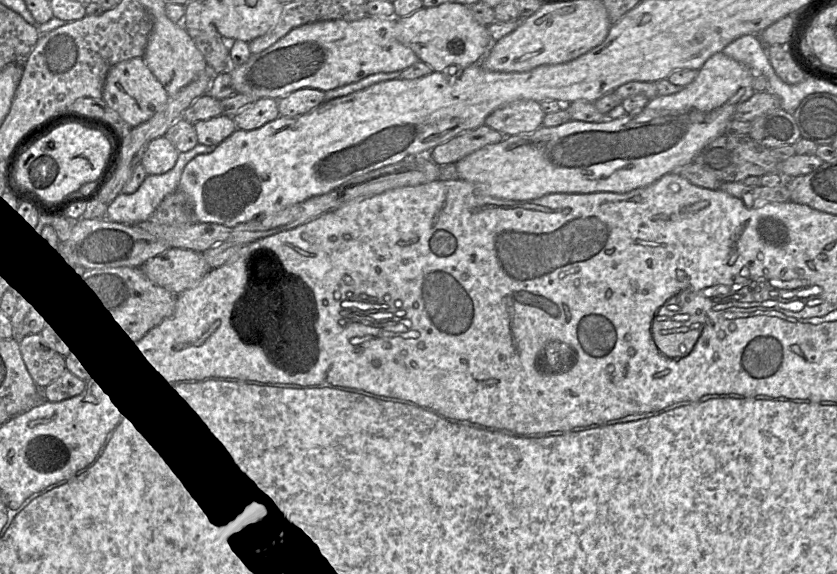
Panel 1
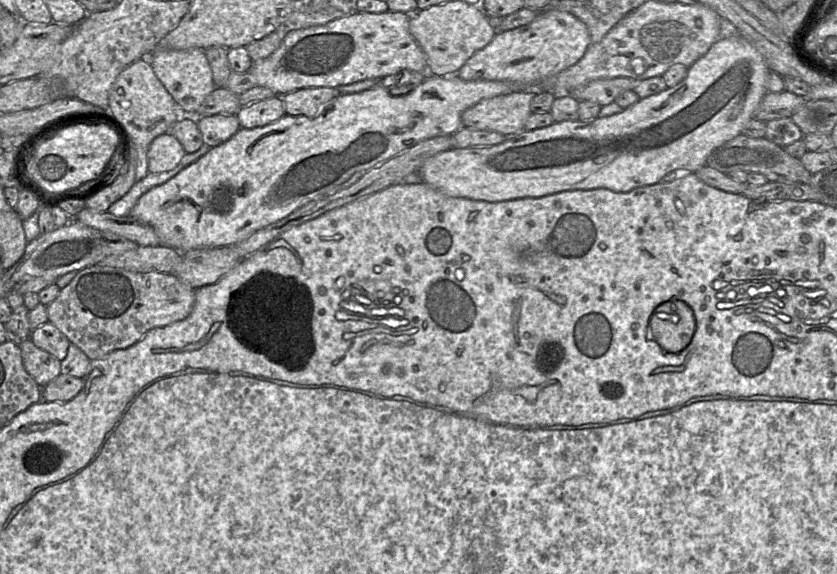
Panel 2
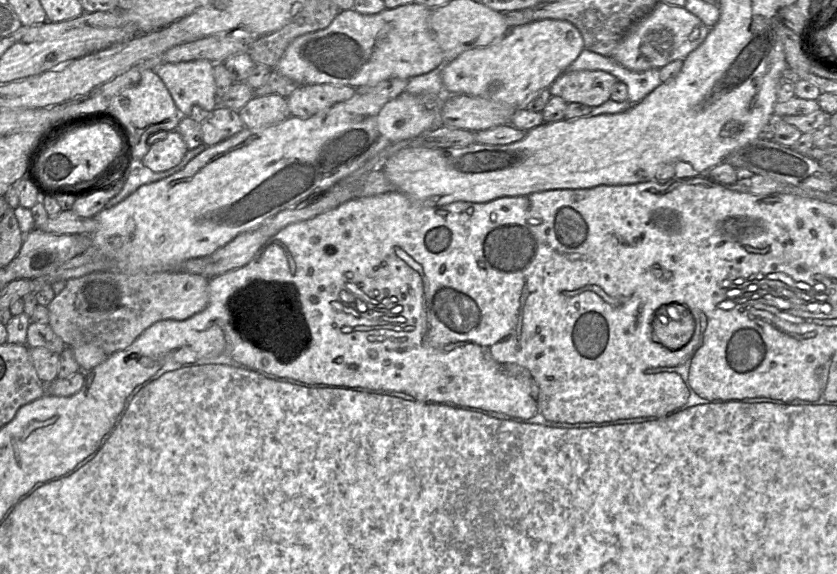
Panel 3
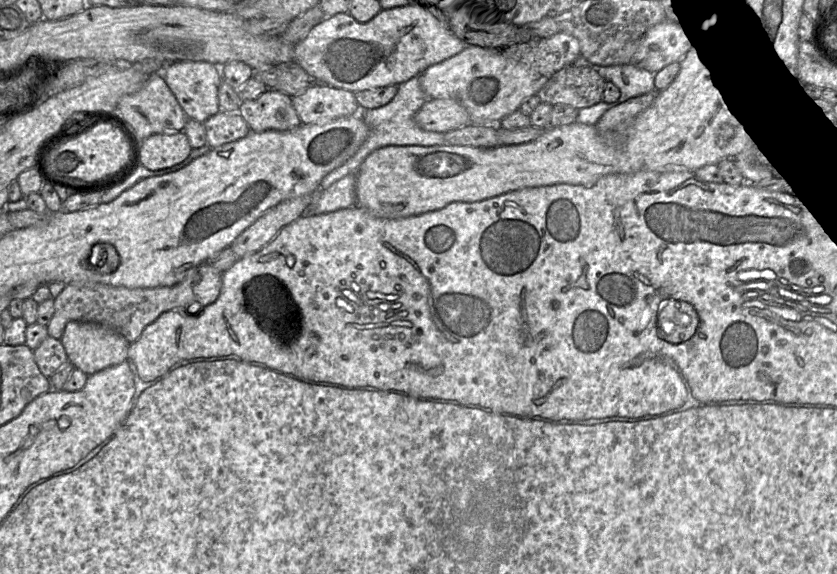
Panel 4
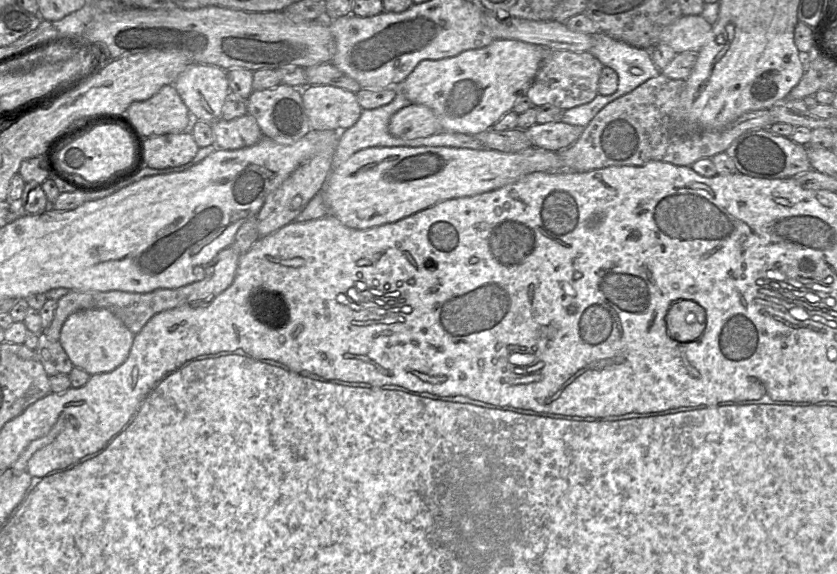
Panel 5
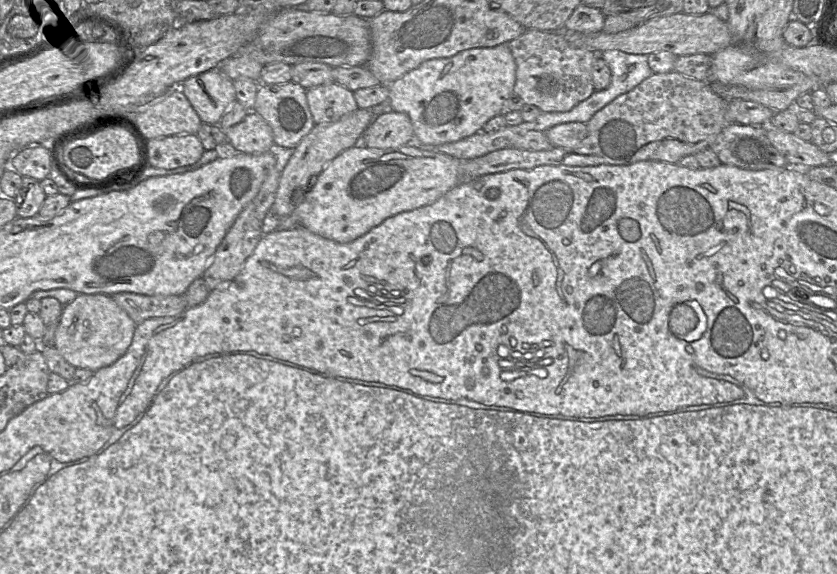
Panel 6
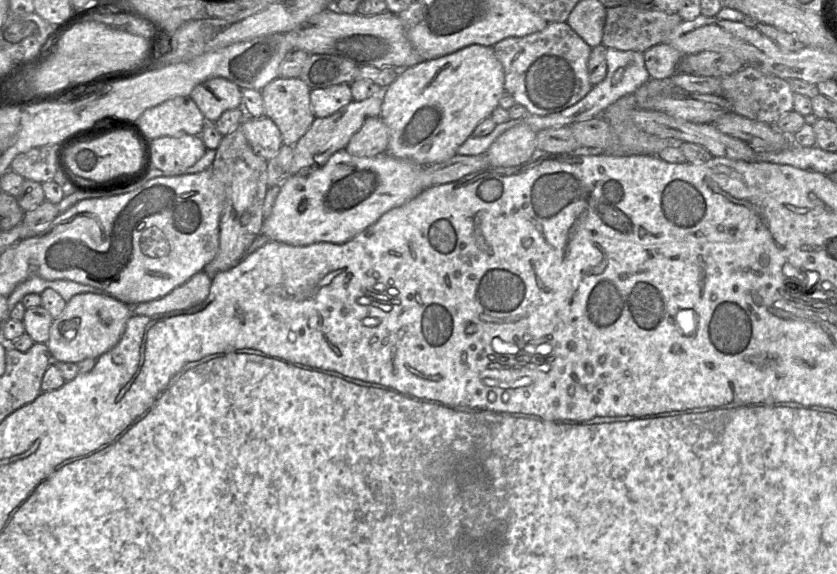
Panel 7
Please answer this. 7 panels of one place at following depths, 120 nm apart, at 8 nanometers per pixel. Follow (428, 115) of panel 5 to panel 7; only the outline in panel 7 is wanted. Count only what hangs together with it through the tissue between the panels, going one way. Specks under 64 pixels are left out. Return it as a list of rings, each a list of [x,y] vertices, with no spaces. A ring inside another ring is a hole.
[[[380,117],[367,119],[352,136],[345,150],[356,157],[386,154],[389,129]]]

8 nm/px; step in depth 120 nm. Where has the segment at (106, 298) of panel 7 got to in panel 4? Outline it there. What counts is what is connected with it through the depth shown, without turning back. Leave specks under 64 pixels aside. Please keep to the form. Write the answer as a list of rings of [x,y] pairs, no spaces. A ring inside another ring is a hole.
[[[80,321],[67,323],[60,341],[66,350],[68,361],[88,376],[123,362],[130,345],[125,337],[109,327]]]

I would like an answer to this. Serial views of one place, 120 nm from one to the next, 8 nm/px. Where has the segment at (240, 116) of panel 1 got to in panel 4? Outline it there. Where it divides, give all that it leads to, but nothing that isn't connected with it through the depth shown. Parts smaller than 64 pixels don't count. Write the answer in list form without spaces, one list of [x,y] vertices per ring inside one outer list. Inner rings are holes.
[[[268,89],[257,99],[243,101],[238,113],[251,132],[290,131],[301,125],[292,97],[276,89]]]

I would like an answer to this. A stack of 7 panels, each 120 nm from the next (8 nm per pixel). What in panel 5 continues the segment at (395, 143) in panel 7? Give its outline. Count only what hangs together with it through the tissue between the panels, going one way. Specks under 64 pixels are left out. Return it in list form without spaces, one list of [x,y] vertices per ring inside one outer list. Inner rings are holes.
[[[494,39],[485,47],[469,49],[454,57],[422,60],[401,83],[399,90],[411,104],[430,108],[439,119],[442,132],[474,135],[491,129],[507,112],[512,111],[521,97],[526,96],[544,58],[543,46],[515,39]]]

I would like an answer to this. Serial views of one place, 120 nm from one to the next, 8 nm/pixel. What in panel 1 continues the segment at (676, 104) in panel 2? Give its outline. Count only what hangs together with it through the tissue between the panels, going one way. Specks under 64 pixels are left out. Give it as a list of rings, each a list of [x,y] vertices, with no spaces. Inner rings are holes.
[[[722,51],[717,52],[703,64],[703,66],[698,70],[697,77],[690,84],[683,87],[677,93],[666,96],[657,96],[653,99],[650,99],[647,105],[636,114],[626,114],[624,117],[606,120],[599,123],[569,120],[568,122],[559,126],[551,128],[541,126],[539,129],[531,133],[504,137],[503,140],[499,143],[487,145],[456,162],[455,168],[457,179],[465,180],[476,185],[482,192],[494,198],[514,201],[528,201],[538,199],[551,193],[626,193],[648,186],[661,177],[671,174],[679,168],[693,162],[697,154],[709,142],[726,133],[726,127],[729,121],[733,118],[733,113],[737,106],[748,100],[755,93],[753,88],[753,78],[754,72],[750,68],[725,55]]]

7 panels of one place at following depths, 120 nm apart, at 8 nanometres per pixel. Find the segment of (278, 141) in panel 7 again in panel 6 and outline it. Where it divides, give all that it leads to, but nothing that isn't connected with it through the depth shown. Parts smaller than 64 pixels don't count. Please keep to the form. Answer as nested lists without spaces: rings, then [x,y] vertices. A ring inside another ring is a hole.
[[[249,111],[241,122],[224,133],[226,152],[256,155],[275,150],[272,129],[256,112]]]

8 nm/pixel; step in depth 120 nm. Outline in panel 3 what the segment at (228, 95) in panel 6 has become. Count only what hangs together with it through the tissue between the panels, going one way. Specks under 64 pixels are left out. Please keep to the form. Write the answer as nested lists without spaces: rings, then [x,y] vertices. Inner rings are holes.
[[[167,63],[154,70],[170,92],[181,116],[201,116],[217,107],[214,63]]]

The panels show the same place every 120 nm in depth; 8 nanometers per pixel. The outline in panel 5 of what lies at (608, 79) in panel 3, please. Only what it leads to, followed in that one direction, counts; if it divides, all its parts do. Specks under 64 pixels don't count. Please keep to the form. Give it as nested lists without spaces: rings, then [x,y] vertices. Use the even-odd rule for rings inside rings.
[[[545,49],[545,58],[526,96],[535,107],[548,104],[563,111],[589,103],[599,94],[598,83],[603,67],[604,65],[588,51],[575,53]]]

